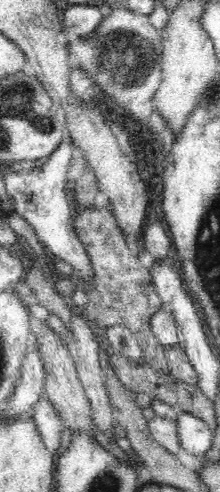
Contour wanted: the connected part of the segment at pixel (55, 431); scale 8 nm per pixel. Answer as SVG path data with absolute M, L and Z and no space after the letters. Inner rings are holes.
M42 396L35 403L31 416L37 431L41 434L45 447L51 453L57 455L56 451L59 449L61 432L64 429L64 425L53 404Z

